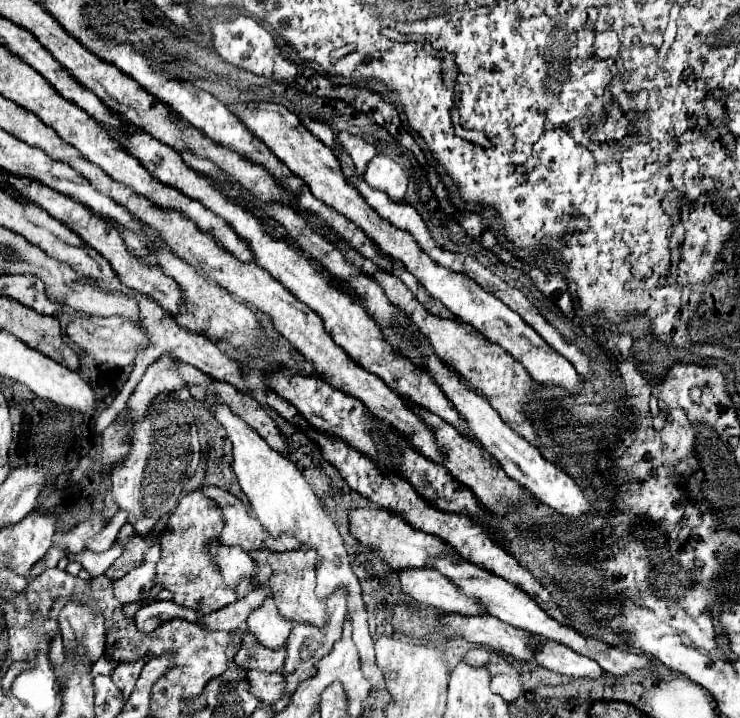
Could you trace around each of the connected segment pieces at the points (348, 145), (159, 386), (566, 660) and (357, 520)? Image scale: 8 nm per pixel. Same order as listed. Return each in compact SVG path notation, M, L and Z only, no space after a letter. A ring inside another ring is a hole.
M340 131L338 141L340 141L340 145L344 145L346 153L352 157L352 161L356 165L356 173L364 173L364 165L368 165L368 161L376 155L376 147L348 131Z
M164 353L158 361L154 361L142 381L138 383L138 387L134 389L132 397L128 399L128 409L136 413L136 417L140 417L140 413L144 413L144 409L148 409L150 401L162 393L162 391L182 391L186 389L186 383L184 379L180 377L180 373L176 371L176 365L178 365L178 359L172 355L172 353Z
M544 641L548 645L548 649L544 649L544 653L540 653L540 657L536 657L536 661L540 665L544 665L546 669L566 675L566 677L576 677L576 679L602 679L604 671L600 669L600 665L584 655L572 653L568 649L564 649L564 645L556 645L554 641Z
M354 509L350 513L350 531L362 545L378 549L382 559L388 561L390 567L394 569L424 569L428 567L428 559L432 557L446 557L446 555L458 557L458 553L440 537L418 531L410 527L402 517L392 515L384 509Z

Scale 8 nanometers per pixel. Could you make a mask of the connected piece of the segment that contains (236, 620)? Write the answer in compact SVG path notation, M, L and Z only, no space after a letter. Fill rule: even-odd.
M264 587L264 589L254 589L252 593L248 593L246 597L242 599L236 599L234 603L218 609L218 611L212 611L204 617L200 617L200 627L204 631L228 631L228 633L234 633L236 629L240 629L244 625L244 621L248 619L248 615L258 609L260 605L264 605L264 601L272 595L272 589L270 587Z

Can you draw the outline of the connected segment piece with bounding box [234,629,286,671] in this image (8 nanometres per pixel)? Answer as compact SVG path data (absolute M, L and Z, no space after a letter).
M240 629L240 635L242 635L240 649L234 655L234 661L238 665L248 665L248 669L264 669L264 671L276 671L284 667L286 645L280 649L268 649L254 639L250 629Z

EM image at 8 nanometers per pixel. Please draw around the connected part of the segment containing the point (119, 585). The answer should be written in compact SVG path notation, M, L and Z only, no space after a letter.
M144 563L140 569L132 569L122 579L116 579L116 597L124 603L138 601L144 593L148 593L154 587L154 575L156 569L152 569L152 563Z

